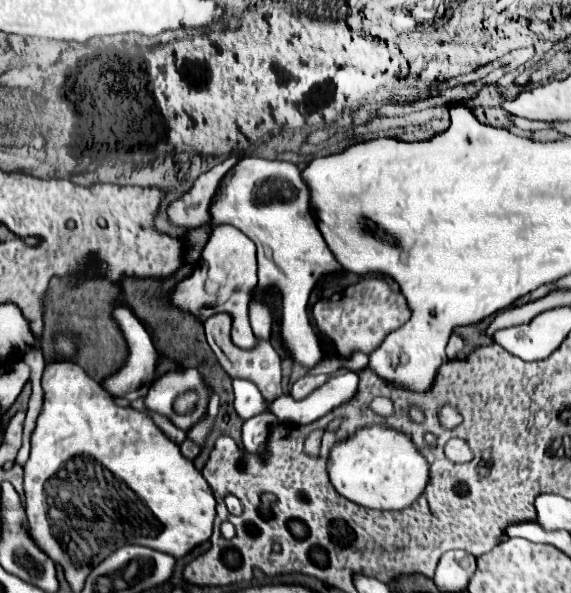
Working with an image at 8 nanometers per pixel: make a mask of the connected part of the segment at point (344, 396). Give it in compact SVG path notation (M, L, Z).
M354 372L336 374L298 402L288 394L276 398L270 404L270 410L280 420L292 420L296 424L310 424L318 420L320 416L328 414L332 408L344 404L344 400L350 400L356 388L358 388L358 376Z

